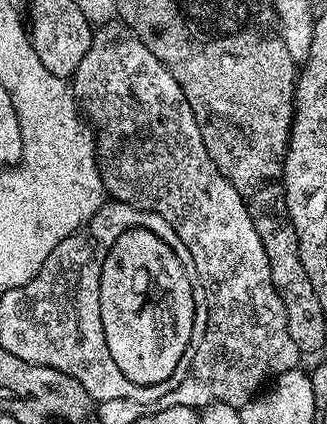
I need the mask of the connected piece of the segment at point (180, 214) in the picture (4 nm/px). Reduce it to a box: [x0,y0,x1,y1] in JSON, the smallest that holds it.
[70,23,302,407]

